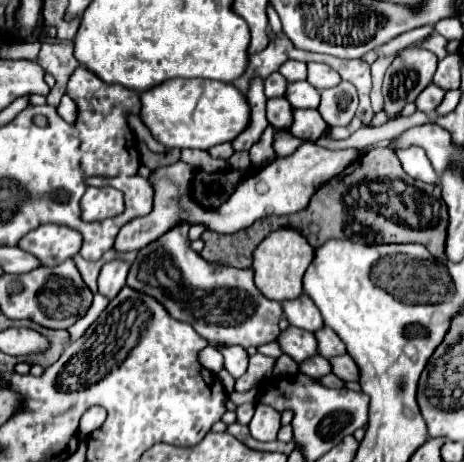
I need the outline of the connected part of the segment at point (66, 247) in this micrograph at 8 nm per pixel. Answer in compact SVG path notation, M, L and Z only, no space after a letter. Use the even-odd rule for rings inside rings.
M42 224L18 242L18 248L34 254L44 266L62 264L76 256L80 246L82 236L76 230L58 224Z

